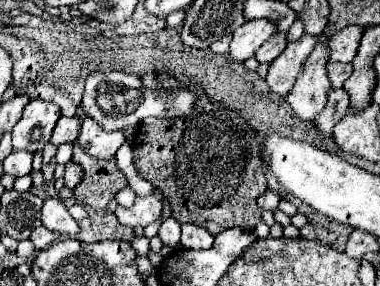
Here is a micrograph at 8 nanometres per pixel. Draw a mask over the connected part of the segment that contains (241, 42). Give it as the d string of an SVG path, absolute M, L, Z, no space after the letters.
M267 18L249 20L233 32L233 42L231 42L229 54L235 60L243 62L243 60L255 56L257 48L275 32L277 32L277 22L273 22L273 20L267 20Z

